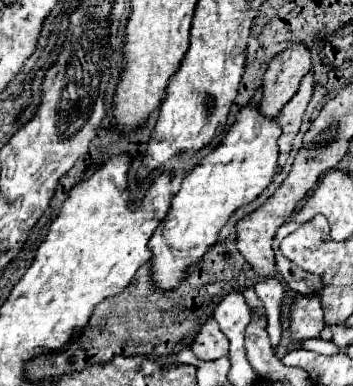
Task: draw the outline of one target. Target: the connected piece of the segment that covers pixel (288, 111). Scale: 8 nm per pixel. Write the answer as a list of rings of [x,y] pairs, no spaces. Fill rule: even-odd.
[[[310,71],[302,83],[300,83],[300,89],[298,93],[284,105],[282,113],[280,113],[280,125],[282,125],[282,137],[278,141],[280,145],[280,159],[278,159],[278,165],[282,167],[288,159],[288,153],[292,149],[292,139],[294,135],[298,133],[300,129],[300,123],[302,123],[302,115],[304,115],[304,109],[306,105],[310,103],[310,97],[312,97],[312,89],[314,89],[314,73]]]

